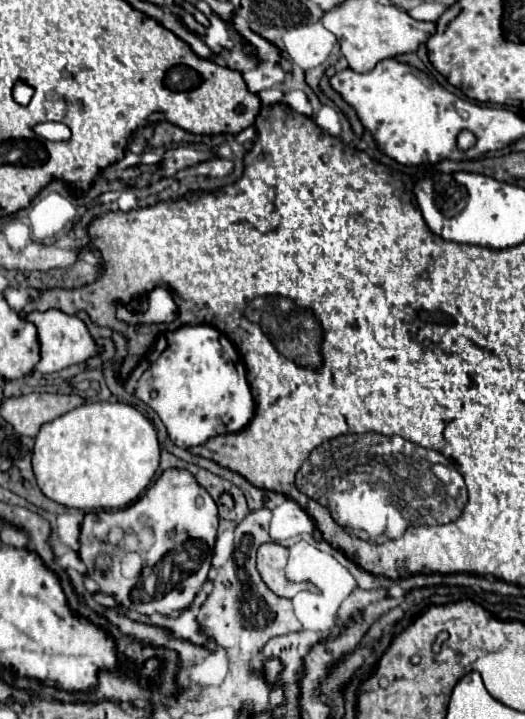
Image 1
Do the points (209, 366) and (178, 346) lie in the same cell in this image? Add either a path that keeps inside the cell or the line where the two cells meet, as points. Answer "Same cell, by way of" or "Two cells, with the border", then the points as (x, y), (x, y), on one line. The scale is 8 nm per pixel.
Same cell, by way of (199, 351)

